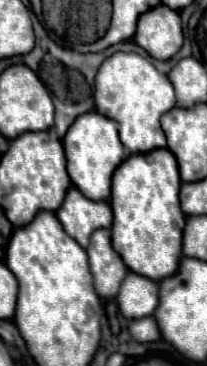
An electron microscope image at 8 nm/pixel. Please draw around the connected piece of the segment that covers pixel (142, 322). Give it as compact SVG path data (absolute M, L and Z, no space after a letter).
M139 318L139 320L131 320L129 322L129 334L137 340L137 342L155 342L161 338L159 328L155 326L155 318Z

